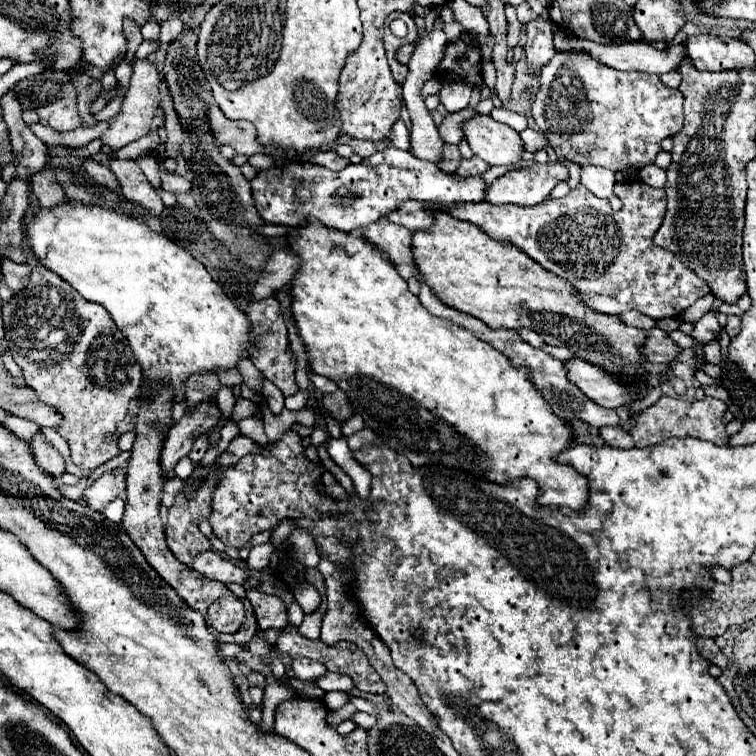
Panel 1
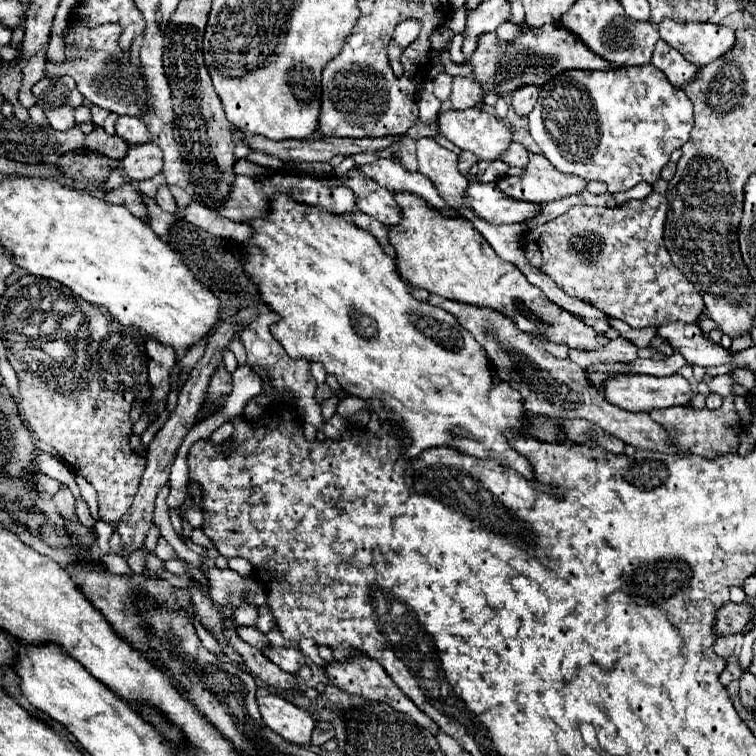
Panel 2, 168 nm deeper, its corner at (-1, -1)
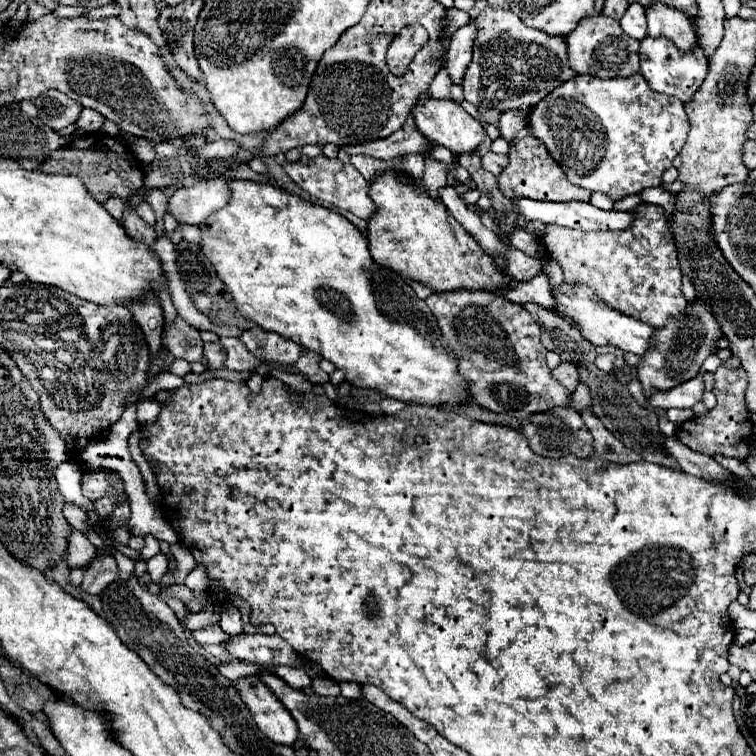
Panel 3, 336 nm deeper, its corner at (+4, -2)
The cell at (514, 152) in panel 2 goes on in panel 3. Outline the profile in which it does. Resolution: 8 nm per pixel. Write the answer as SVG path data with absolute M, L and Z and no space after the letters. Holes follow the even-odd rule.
M488 151L488 153L482 157L482 167L484 167L486 171L490 171L492 175L500 175L506 165L508 165L508 155L498 155L498 153Z

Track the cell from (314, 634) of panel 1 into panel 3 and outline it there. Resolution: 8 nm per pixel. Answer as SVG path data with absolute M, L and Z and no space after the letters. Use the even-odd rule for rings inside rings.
M342 682L339 683L341 688L341 695L348 698L348 699L357 699L360 697L362 698L362 690L361 685L359 686L358 683L349 683L349 682Z

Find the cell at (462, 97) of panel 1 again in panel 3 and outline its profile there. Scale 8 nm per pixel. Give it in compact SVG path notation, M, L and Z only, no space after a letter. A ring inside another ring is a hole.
M486 7L474 17L478 27L474 39L474 57L464 75L464 97L476 107L492 107L498 111L520 109L530 113L552 89L576 77L568 67L566 41L550 37L538 29L526 27L512 11Z

